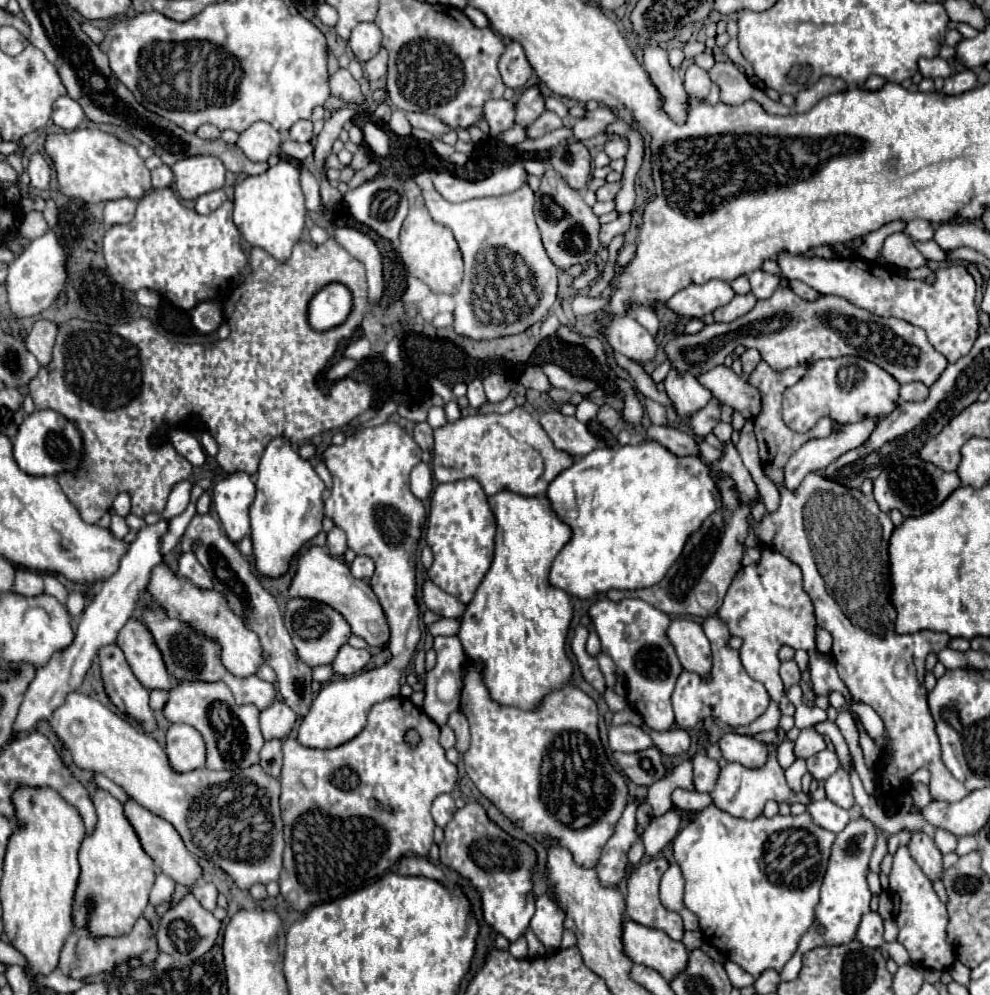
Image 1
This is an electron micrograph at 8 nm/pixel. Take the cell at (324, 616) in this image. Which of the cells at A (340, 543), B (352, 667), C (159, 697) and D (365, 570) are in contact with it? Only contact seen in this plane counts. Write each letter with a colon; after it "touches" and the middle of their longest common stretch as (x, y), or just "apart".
A: apart
B: touches (336, 652)
C: apart
D: apart

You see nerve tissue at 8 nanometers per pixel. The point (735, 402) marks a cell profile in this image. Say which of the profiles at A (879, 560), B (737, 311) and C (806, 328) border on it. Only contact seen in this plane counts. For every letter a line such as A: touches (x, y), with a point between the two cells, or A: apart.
A: touches (760, 398)
B: apart
C: touches (710, 368)

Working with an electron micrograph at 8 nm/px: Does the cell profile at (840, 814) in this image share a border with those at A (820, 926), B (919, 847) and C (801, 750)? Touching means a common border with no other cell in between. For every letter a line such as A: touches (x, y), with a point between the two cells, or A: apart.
A: touches (844, 826)
B: apart
C: apart

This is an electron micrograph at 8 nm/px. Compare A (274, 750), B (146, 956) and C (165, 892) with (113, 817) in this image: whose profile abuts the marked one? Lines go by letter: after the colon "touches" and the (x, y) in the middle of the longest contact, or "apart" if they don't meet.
A: apart
B: touches (108, 935)
C: touches (151, 887)

